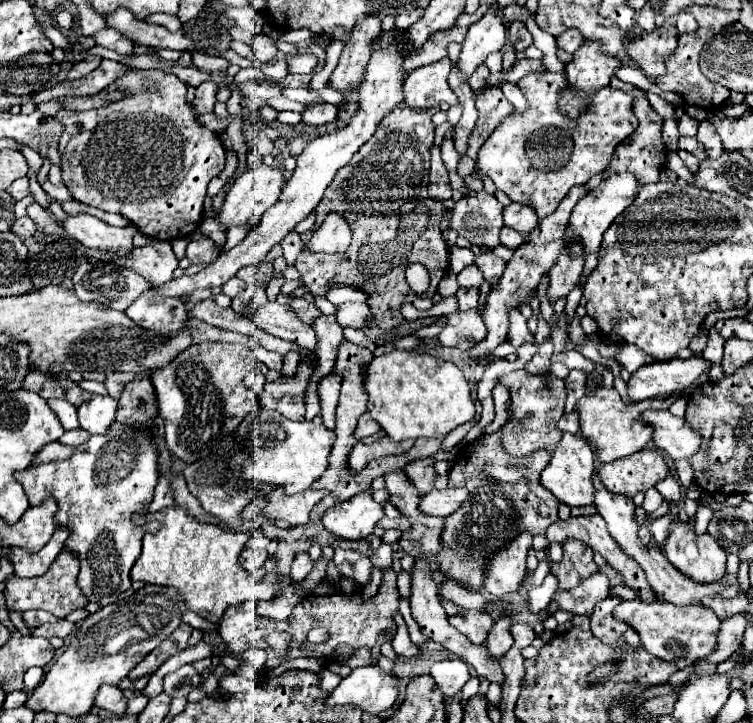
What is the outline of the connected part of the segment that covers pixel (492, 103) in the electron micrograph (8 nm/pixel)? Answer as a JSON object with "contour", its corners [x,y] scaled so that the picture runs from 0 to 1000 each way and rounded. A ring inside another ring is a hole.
{"contour":[[[652,119],[633,133],[633,152],[636,152],[636,166],[620,205],[620,216],[628,221],[633,219],[633,210],[641,202],[641,196],[649,191],[649,185],[663,174],[663,169],[671,160],[681,155],[681,144],[668,133],[663,119]]]}

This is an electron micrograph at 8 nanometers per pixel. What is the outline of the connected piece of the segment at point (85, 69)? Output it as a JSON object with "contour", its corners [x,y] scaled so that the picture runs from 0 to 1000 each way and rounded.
{"contour":[[[124,76],[118,83],[110,83],[102,89],[98,89],[89,104],[90,112],[105,111],[117,104],[126,94],[131,93],[135,86],[135,79]]]}

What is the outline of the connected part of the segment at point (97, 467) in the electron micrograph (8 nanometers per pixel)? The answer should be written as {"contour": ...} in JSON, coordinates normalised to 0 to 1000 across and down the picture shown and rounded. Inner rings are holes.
{"contour":[[[153,584],[142,603],[121,603],[113,614],[102,617],[100,628],[92,636],[41,645],[31,653],[23,653],[23,667],[31,669],[41,700],[52,700],[62,689],[73,692],[78,703],[73,708],[73,722],[76,728],[92,733],[92,744],[84,758],[97,763],[108,780],[102,811],[118,833],[126,833],[131,838],[155,833],[158,822],[174,813],[171,791],[187,766],[187,747],[193,741],[193,728],[179,728],[177,711],[190,714],[195,708],[203,692],[206,669],[211,664],[208,622],[198,603],[198,595],[179,595]]]}

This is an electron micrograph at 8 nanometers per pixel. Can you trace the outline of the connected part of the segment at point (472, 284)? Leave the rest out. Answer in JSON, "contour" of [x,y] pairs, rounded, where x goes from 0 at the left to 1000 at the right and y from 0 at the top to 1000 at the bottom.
{"contour":[[[623,368],[607,379],[607,387],[612,398],[636,398],[641,390],[641,376],[636,376],[633,368]]]}

